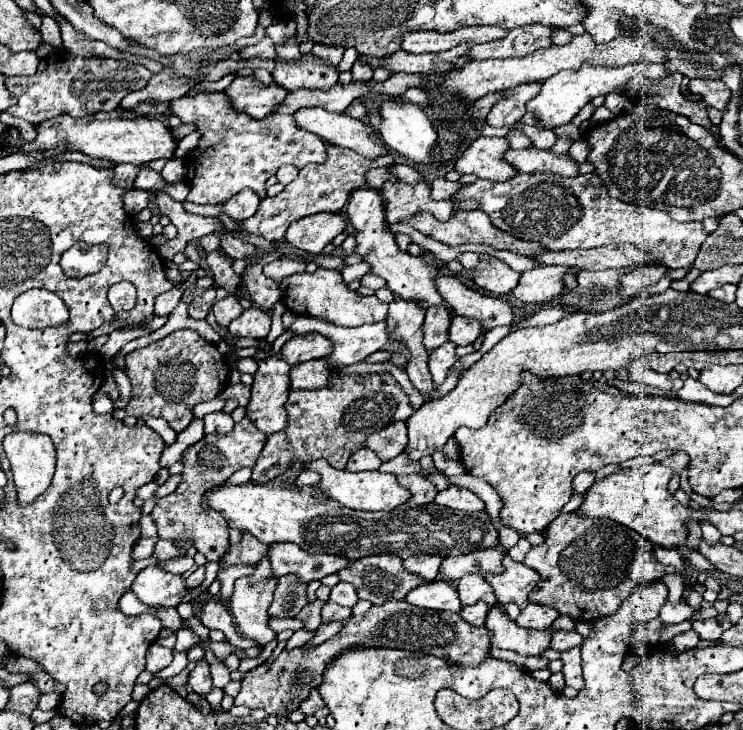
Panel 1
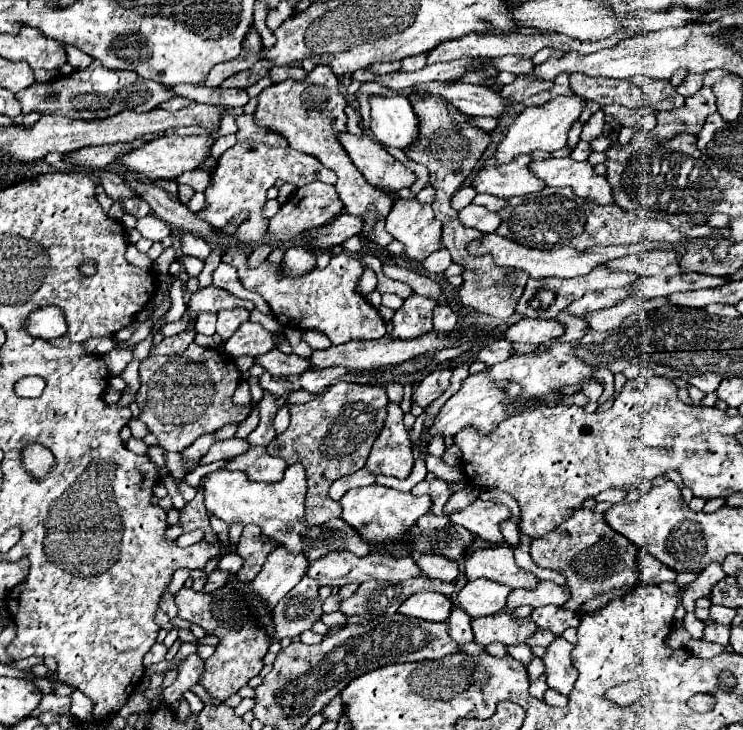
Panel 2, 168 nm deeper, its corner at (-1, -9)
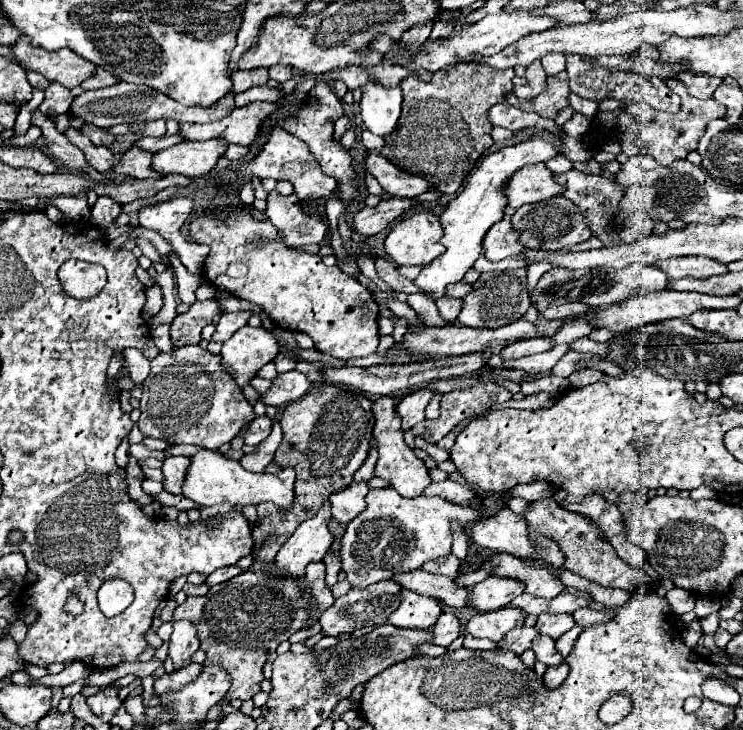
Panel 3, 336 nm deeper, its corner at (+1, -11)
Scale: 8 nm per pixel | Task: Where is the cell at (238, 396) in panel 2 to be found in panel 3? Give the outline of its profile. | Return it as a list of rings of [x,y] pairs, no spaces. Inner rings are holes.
[[[243,326],[233,338],[223,342],[223,364],[233,374],[235,382],[243,388],[255,376],[255,372],[271,362],[279,352],[279,344],[265,328]]]

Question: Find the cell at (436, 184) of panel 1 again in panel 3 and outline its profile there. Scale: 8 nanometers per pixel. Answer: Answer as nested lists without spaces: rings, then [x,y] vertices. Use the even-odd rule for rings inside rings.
[[[503,216],[497,224],[493,224],[485,238],[483,238],[483,250],[487,260],[503,260],[511,254],[517,254],[523,250],[523,246],[517,242],[517,232],[513,232],[509,224],[509,216]]]

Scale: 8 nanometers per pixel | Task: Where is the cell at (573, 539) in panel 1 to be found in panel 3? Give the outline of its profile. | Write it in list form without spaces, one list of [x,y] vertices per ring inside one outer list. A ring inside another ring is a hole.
[[[553,498],[537,500],[531,508],[527,508],[525,520],[529,526],[529,538],[531,540],[537,540],[539,536],[547,536],[559,544],[559,548],[565,556],[563,566],[567,570],[571,570],[573,574],[577,574],[589,582],[595,582],[599,586],[613,586],[613,588],[627,588],[629,586],[629,590],[633,590],[633,586],[637,582],[651,584],[651,578],[643,570],[629,568],[629,564],[625,564],[617,556],[615,548],[603,538],[601,530],[597,528],[597,524],[593,524],[593,520],[589,520],[583,514],[561,508]]]

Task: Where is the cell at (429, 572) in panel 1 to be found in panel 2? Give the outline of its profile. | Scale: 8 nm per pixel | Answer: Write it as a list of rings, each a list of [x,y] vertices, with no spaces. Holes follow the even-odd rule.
[[[423,554],[417,560],[417,564],[427,574],[427,578],[437,578],[437,580],[443,580],[443,582],[453,582],[459,576],[457,560],[443,558],[439,554]]]

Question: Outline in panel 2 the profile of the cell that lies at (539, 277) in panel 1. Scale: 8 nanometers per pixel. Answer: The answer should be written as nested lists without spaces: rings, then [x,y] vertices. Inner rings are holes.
[[[599,266],[591,274],[575,276],[575,278],[541,278],[541,280],[529,278],[527,288],[525,288],[523,296],[519,298],[519,304],[517,304],[515,312],[523,314],[523,316],[531,316],[531,318],[557,318],[557,314],[567,304],[571,304],[573,300],[579,300],[587,292],[605,290],[605,288],[623,288],[623,286],[631,286],[635,280],[637,280],[635,274],[613,272],[613,270],[607,270],[607,266]]]

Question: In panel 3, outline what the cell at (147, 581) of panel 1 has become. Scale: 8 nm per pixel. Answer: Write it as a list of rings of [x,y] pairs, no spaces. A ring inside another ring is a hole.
[[[243,572],[235,576],[233,580],[209,588],[205,596],[187,596],[187,600],[175,608],[173,620],[189,620],[197,628],[197,636],[201,642],[201,650],[207,652],[207,658],[203,666],[219,666],[231,676],[231,688],[227,692],[227,700],[239,698],[239,700],[249,700],[253,698],[261,686],[259,682],[263,680],[263,664],[269,658],[269,654],[275,652],[275,648],[283,642],[289,640],[289,636],[301,628],[305,628],[305,622],[309,618],[309,602],[305,600],[305,592],[301,592],[299,582],[293,580],[281,580],[275,578],[267,572]]]

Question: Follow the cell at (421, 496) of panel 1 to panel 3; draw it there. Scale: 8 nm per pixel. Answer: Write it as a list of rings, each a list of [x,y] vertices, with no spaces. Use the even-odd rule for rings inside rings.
[[[451,480],[433,482],[423,490],[423,494],[425,496],[441,496],[441,498],[455,502],[455,504],[463,504],[463,502],[467,502],[475,496],[469,486],[463,486],[463,484],[457,484],[457,482],[451,482]]]

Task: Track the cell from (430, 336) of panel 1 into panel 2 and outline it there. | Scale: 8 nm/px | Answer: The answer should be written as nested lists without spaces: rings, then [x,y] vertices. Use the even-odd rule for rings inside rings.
[[[437,304],[435,312],[433,312],[433,328],[437,332],[449,334],[449,332],[453,332],[455,324],[457,324],[457,314],[451,310],[451,306]]]

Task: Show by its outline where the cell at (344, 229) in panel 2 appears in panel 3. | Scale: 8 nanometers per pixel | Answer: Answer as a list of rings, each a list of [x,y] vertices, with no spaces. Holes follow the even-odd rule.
[[[391,198],[391,200],[383,200],[379,206],[369,208],[365,206],[363,210],[359,210],[353,220],[351,220],[351,228],[357,234],[363,236],[375,236],[379,232],[383,232],[401,212],[409,210],[415,204],[415,200],[405,200],[405,198]]]

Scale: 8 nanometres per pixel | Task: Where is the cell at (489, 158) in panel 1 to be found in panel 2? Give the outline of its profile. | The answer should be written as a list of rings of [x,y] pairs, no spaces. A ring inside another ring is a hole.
[[[517,156],[511,164],[497,166],[493,158],[485,162],[485,166],[473,178],[473,188],[483,194],[491,194],[497,198],[513,198],[533,194],[545,188],[541,178],[529,170],[531,156]]]

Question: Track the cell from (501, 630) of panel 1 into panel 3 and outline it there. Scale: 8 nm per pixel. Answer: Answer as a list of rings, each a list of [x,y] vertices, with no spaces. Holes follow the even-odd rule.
[[[513,606],[501,608],[497,612],[487,612],[487,614],[475,614],[465,630],[473,638],[489,638],[489,640],[503,640],[505,634],[513,628],[521,628],[525,624],[525,614]]]

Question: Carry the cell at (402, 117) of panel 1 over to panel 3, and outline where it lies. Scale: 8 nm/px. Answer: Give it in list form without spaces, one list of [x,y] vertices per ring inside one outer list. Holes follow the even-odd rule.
[[[379,84],[363,86],[361,98],[361,118],[369,132],[377,136],[387,136],[395,130],[401,116],[403,94],[401,88],[385,88]]]

